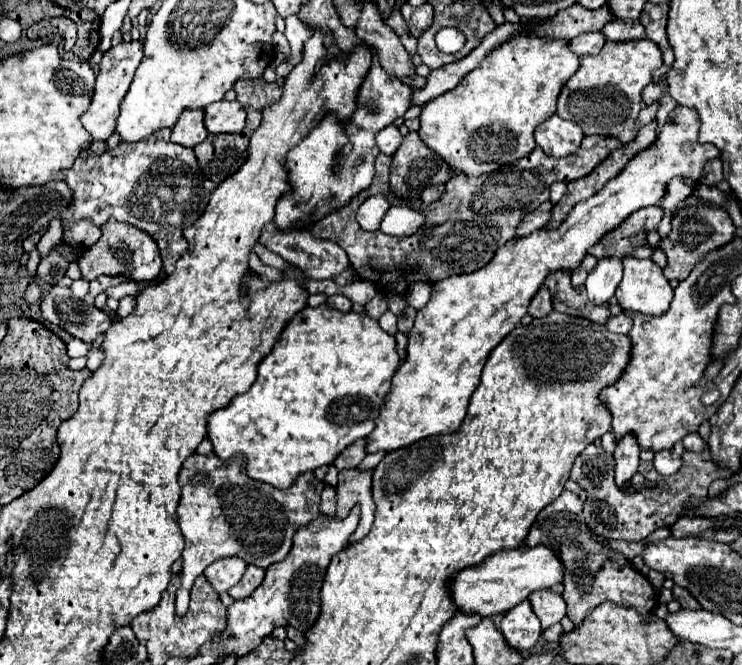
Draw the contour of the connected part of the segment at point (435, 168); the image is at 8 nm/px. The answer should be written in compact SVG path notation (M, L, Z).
M409 132L403 138L401 148L393 154L391 166L391 188L397 196L403 196L405 176L407 176L407 200L415 200L421 196L423 188L431 184L445 184L453 170L439 154L435 154L417 132Z

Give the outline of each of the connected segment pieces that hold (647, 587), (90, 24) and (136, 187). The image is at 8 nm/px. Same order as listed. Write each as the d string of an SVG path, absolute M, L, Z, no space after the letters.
M565 490L555 502L539 512L523 544L543 544L555 552L561 552L559 560L565 564L563 598L567 602L567 616L575 626L581 624L583 618L605 600L635 608L639 614L653 612L657 604L655 588L649 584L649 580L641 576L621 552L603 546L593 538L593 532L587 528L583 518L583 502L573 492Z
M81 10L81 12L69 12L67 18L71 18L77 26L75 60L89 60L99 44L99 28L101 28L99 16L91 10Z
M154 134L138 143L121 142L101 156L79 158L73 168L65 172L65 182L73 192L73 200L61 212L61 226L65 228L79 220L91 220L101 228L109 218L131 224L155 240L163 270L171 274L175 262L187 250L183 230L199 220L217 186L205 178L191 148L181 148L179 144L163 140L158 140Z

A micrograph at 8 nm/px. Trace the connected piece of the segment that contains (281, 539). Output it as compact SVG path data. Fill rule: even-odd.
M213 452L207 456L191 454L179 472L179 484L181 502L177 514L185 536L181 586L175 602L179 616L187 612L193 580L217 558L239 556L259 568L281 562L291 550L293 534L319 516L319 500L325 488L321 480L309 476L309 482L301 490L297 486L279 490L265 482L251 480L245 472L243 456L221 460Z

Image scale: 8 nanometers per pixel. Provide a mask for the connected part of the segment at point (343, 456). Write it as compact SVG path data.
M359 438L355 440L353 444L349 444L335 460L333 460L333 466L337 470L345 470L345 468L357 468L359 462L365 458L365 438Z

